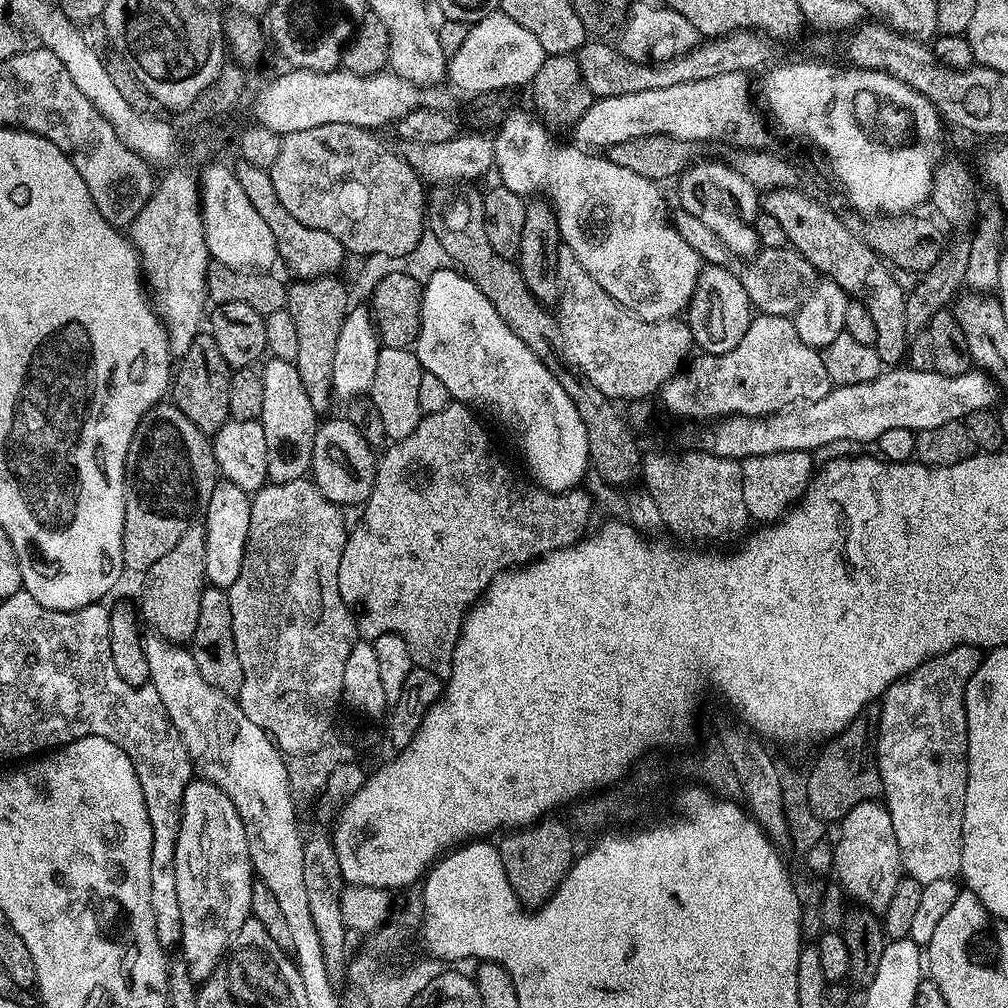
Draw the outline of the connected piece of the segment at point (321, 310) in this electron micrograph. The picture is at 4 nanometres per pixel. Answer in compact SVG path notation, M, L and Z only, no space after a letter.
M335 275L297 279L287 285L287 309L290 318L294 318L294 327L298 329L298 358L295 360L302 386L306 386L306 395L310 397L310 406L318 414L324 414L328 403L334 400L332 375L334 374L334 345L338 342L338 330L349 312L346 306L346 284Z

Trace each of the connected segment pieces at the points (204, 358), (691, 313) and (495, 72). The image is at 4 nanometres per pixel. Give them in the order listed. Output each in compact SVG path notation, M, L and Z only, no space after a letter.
M201 330L196 333L194 342L190 342L190 350L186 350L186 354L179 357L178 367L175 369L170 385L171 403L176 404L178 410L182 410L182 414L186 414L186 418L190 418L190 422L194 422L194 426L198 426L198 430L202 430L206 434L215 434L230 418L228 411L230 410L232 373L233 369L228 367L226 358L222 358L222 350L218 350L218 342L214 342L211 331Z
M705 263L698 274L696 290L686 309L686 323L692 332L692 343L701 353L717 356L726 354L742 342L750 326L754 309L739 275L731 267Z
M497 10L469 27L466 42L462 42L458 54L449 59L447 79L450 84L452 80L453 89L461 88L469 94L500 92L508 90L504 88L516 88L519 84L528 86L537 74L538 66L542 66L544 57L538 38L534 38L526 26L518 26L514 18Z

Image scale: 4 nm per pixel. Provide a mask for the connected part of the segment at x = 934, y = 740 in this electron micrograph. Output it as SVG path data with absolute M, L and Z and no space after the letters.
M963 644L930 658L908 673L899 684L891 684L879 701L880 728L874 732L876 765L880 771L882 800L894 822L901 869L911 879L926 885L938 879L955 881L962 866L962 818L968 781L968 719L964 709L966 686L978 670L981 649Z

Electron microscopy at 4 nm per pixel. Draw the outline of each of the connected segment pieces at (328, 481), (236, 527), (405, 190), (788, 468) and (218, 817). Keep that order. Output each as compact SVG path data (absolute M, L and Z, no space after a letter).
M347 418L328 420L319 425L314 434L314 454L310 479L316 489L328 499L331 504L367 505L372 488L376 485L376 466L378 456L367 444L359 429Z
M220 478L214 486L214 494L210 494L208 507L202 513L202 523L206 530L206 574L205 581L213 588L227 590L238 578L238 570L242 570L242 558L246 550L246 538L250 534L250 510L252 502L249 493L242 490L242 486L234 486L234 482Z
M327 124L326 126L314 126L314 130L289 132L281 139L278 158L274 158L271 168L268 169L270 182L274 182L274 191L278 193L278 202L282 202L282 206L286 206L289 214L294 214L294 218L298 218L298 222L302 222L302 226L310 226L314 230L326 230L326 234L330 234L333 238L338 238L338 242L342 242L345 253L357 252L357 257L360 258L372 254L390 256L407 254L418 246L419 240L426 233L426 188L423 188L425 185L422 183L421 177L416 175L414 169L407 164L397 149L395 152L394 149L387 148L376 135L375 131L349 124Z
M775 452L769 456L747 456L741 463L742 498L753 521L775 524L799 501L814 479L812 452Z
M193 778L186 786L182 802L182 822L178 826L174 878L178 878L178 906L182 910L182 934L178 948L179 951L184 951L182 959L192 979L202 982L210 978L213 970L220 965L238 930L242 930L242 922L251 917L250 890L254 879L242 818L238 818L234 802L230 802L230 798L208 780Z

